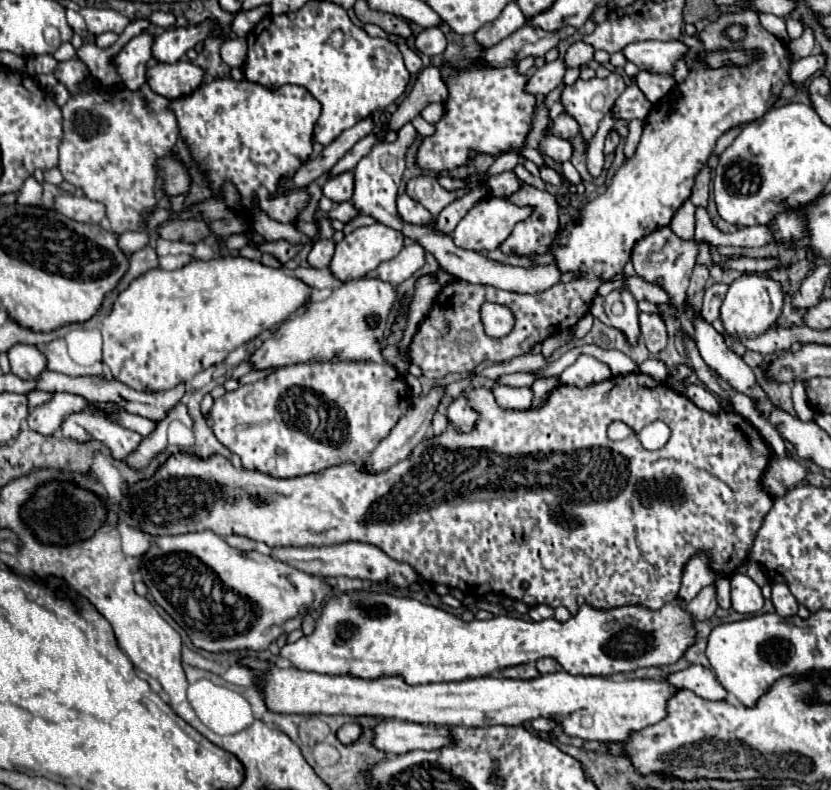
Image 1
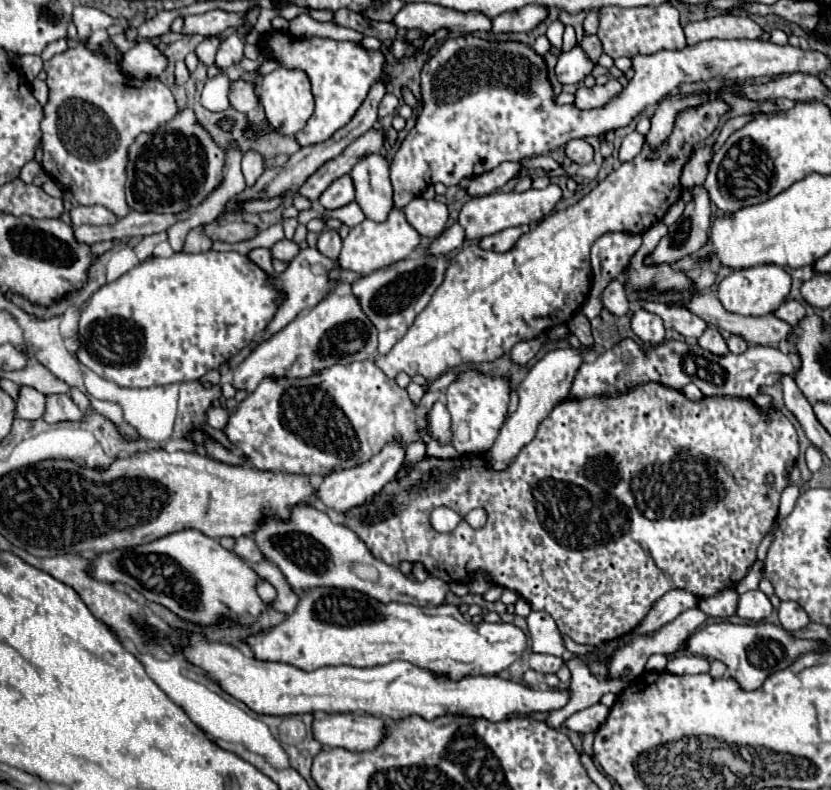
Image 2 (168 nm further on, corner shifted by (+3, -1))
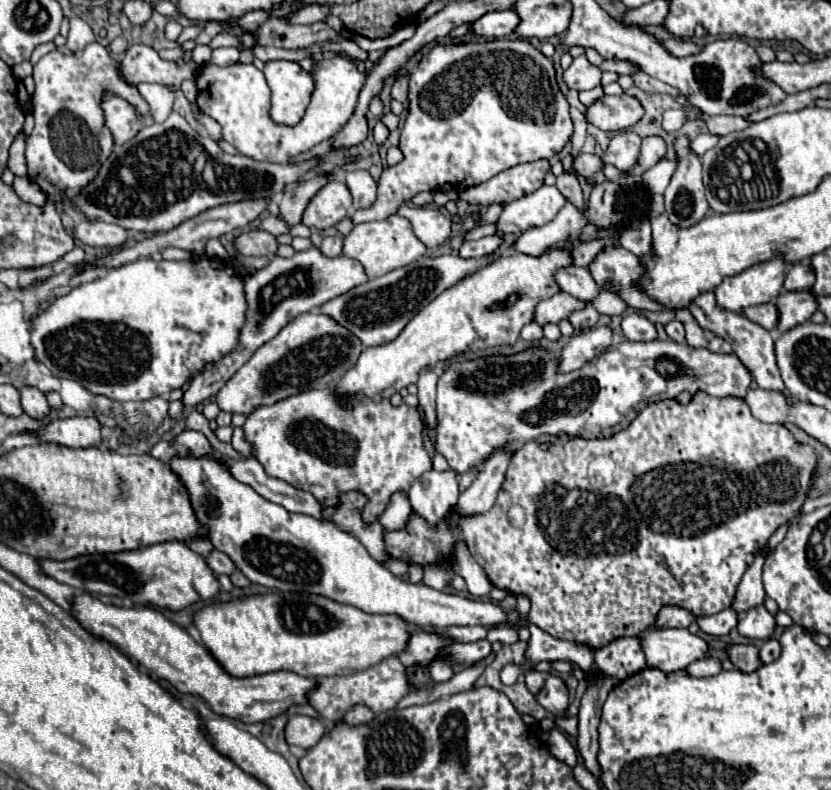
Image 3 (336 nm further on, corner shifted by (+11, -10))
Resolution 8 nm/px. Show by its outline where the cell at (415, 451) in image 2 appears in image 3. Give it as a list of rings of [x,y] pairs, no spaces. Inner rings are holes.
[[[395,492],[389,500],[387,510],[381,514],[379,524],[385,530],[403,530],[403,526],[407,526],[407,518],[411,518],[411,504],[407,502],[407,494],[405,492]]]

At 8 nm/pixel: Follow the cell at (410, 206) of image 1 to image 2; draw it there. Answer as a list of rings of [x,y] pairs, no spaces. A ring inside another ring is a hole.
[[[417,197],[415,201],[411,201],[405,209],[403,209],[409,225],[423,237],[437,237],[443,233],[445,223],[447,223],[447,207],[445,203],[437,201],[437,199],[421,199]]]

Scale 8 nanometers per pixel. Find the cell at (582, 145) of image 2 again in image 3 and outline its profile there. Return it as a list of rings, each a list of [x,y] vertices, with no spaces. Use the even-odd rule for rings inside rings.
[[[579,154],[579,156],[575,158],[573,166],[575,166],[575,172],[577,172],[577,174],[589,178],[589,176],[601,172],[605,164],[603,164],[601,156],[597,156],[597,154]]]

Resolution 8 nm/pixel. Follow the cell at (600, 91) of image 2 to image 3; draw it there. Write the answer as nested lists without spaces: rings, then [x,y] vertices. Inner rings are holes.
[[[603,96],[599,102],[587,108],[587,122],[599,126],[605,132],[621,132],[635,126],[643,118],[645,110],[635,96]]]

